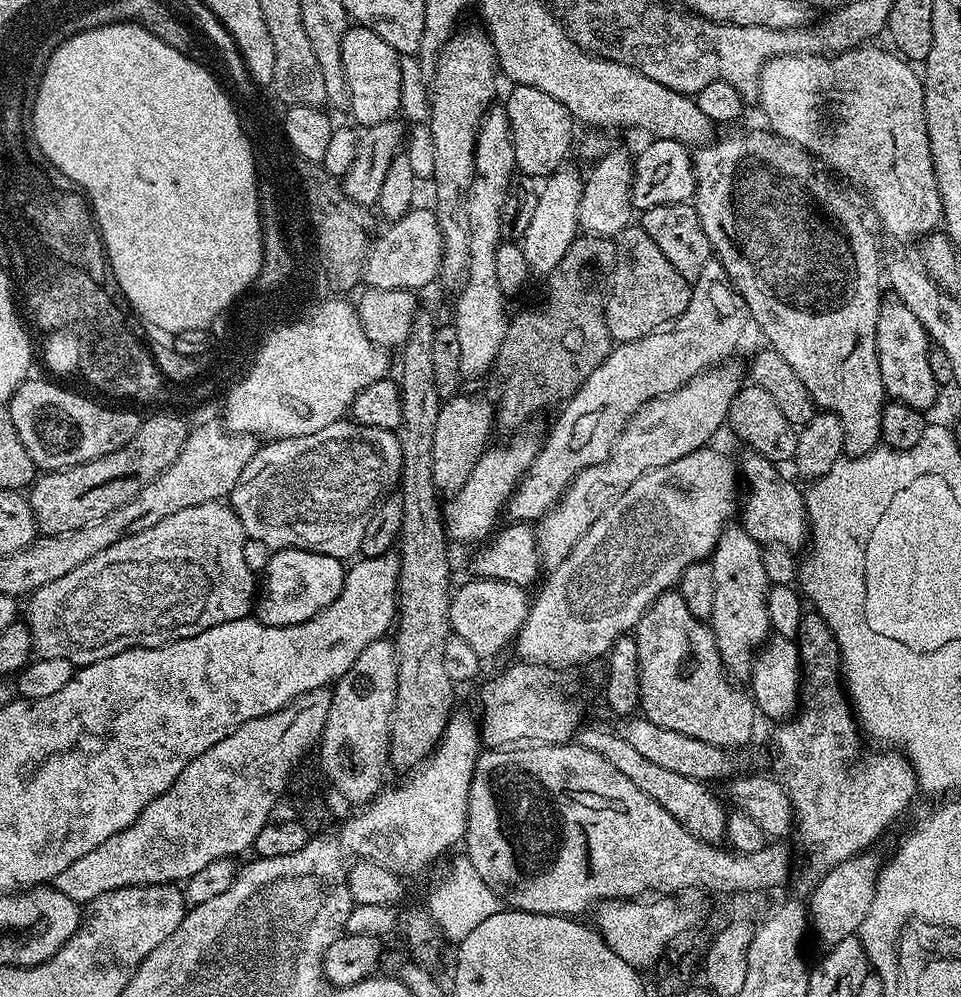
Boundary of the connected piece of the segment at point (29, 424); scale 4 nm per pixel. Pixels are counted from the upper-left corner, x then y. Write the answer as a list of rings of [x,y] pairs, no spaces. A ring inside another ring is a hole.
[[[29,378],[18,385],[6,405],[10,422],[26,446],[26,454],[40,470],[69,468],[102,458],[130,442],[142,423],[132,412],[119,412],[116,408],[103,408],[60,384],[48,380]]]

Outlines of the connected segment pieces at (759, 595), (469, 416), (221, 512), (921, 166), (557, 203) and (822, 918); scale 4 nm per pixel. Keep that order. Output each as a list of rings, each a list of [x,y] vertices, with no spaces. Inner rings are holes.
[[[732,526],[721,536],[710,557],[714,574],[714,610],[710,627],[720,662],[729,677],[747,677],[753,659],[770,635],[766,598],[770,587],[762,566],[762,546],[742,526]]]
[[[460,394],[441,403],[433,446],[433,481],[441,493],[451,494],[464,485],[470,470],[489,447],[492,424],[494,428],[494,404],[484,396]]]
[[[224,500],[186,506],[154,526],[129,532],[76,570],[70,570],[70,574],[46,582],[46,586],[27,597],[26,623],[33,653],[39,658],[66,658],[73,666],[83,666],[122,654],[127,648],[160,648],[214,626],[245,619],[254,608],[254,572],[246,566],[244,539],[238,514]]]
[[[861,46],[852,48],[848,52],[838,52],[835,54],[825,54],[822,56],[809,56],[807,54],[797,54],[794,56],[776,56],[760,71],[760,94],[758,105],[764,111],[764,116],[768,119],[767,127],[779,139],[795,144],[797,148],[803,150],[809,157],[817,161],[825,160],[832,168],[837,168],[844,176],[864,187],[864,192],[868,195],[868,200],[872,203],[872,208],[876,211],[876,216],[880,219],[880,224],[884,227],[884,232],[888,236],[920,236],[927,237],[935,233],[942,224],[942,202],[938,194],[938,184],[934,178],[934,166],[932,165],[932,155],[930,154],[930,138],[926,130],[926,114],[924,113],[924,81],[918,75],[909,61],[901,58],[895,51],[884,48],[872,48],[873,46]]]
[[[561,167],[559,172],[553,172],[543,181],[538,206],[534,210],[534,218],[530,218],[530,226],[526,226],[522,237],[526,262],[533,273],[537,273],[539,268],[547,268],[549,272],[552,272],[554,266],[562,262],[562,254],[570,250],[570,246],[578,235],[580,228],[578,210],[582,202],[584,180],[574,169],[568,167]]]
[[[857,854],[835,864],[819,877],[812,901],[807,901],[806,912],[810,917],[810,928],[827,942],[835,942],[846,936],[859,933],[860,923],[870,910],[870,902],[876,892],[877,865],[872,865],[868,854]]]

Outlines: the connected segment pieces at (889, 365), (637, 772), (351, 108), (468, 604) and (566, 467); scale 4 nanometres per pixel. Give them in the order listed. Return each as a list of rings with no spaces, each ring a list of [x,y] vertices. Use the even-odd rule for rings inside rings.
[[[885,299],[880,306],[878,326],[876,327],[876,345],[878,346],[878,370],[882,370],[884,395],[889,401],[904,403],[919,410],[927,410],[936,400],[938,385],[934,370],[930,370],[928,332],[918,322],[901,300]]]
[[[581,727],[578,743],[586,750],[594,750],[594,754],[602,754],[602,758],[606,758],[606,762],[610,762],[614,770],[619,770],[626,778],[630,778],[630,782],[634,782],[634,786],[638,786],[642,794],[654,798],[654,802],[658,802],[658,806],[662,806],[662,810],[666,810],[666,814],[670,814],[670,818],[680,823],[696,840],[715,845],[725,839],[728,812],[708,789],[711,787],[707,783],[694,778],[682,778],[682,774],[674,774],[671,770],[648,761],[638,750],[634,750],[634,746],[630,746],[630,742],[626,742],[624,735],[616,733],[615,736],[604,728]]]
[[[350,26],[342,38],[342,70],[348,87],[347,111],[352,112],[354,119],[360,123],[361,129],[378,126],[378,122],[386,122],[397,115],[400,108],[400,99],[404,96],[404,72],[400,69],[402,57],[399,52],[390,46],[390,42],[374,34],[374,30],[359,26]]]
[[[472,578],[469,584],[458,587],[451,593],[449,622],[451,631],[471,646],[481,658],[494,656],[504,646],[515,641],[520,628],[526,622],[530,607],[530,598],[519,584],[501,580],[482,580]]]
[[[715,258],[708,260],[706,266],[702,266],[702,274],[698,274],[698,278],[692,284],[692,297],[686,310],[671,327],[667,330],[654,331],[648,336],[631,340],[625,344],[617,343],[612,353],[602,362],[602,366],[598,366],[598,370],[594,370],[594,374],[590,374],[590,378],[582,382],[579,390],[568,397],[566,403],[559,409],[561,410],[560,417],[553,422],[548,437],[543,437],[540,452],[534,458],[530,470],[520,480],[520,484],[508,499],[507,515],[512,515],[511,519],[516,522],[535,522],[545,516],[556,505],[560,495],[567,490],[569,482],[583,468],[601,464],[608,457],[628,420],[643,404],[678,390],[699,372],[719,365],[723,361],[720,359],[731,350],[734,344],[739,342],[744,327],[749,327],[749,324],[750,317],[746,302],[728,279],[726,270],[719,260]]]

